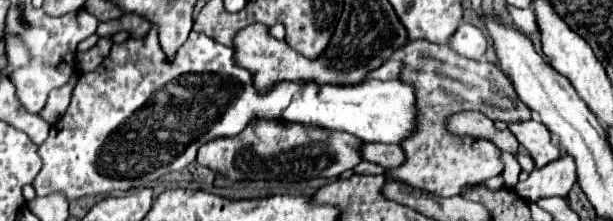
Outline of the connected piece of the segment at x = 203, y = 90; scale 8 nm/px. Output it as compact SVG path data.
M152 24L146 36L114 44L108 57L96 70L80 76L66 114L56 124L52 124L48 140L38 148L42 170L34 180L36 196L64 192L68 200L74 200L86 194L108 194L112 190L126 192L144 188L162 174L186 168L196 158L202 142L222 136L236 136L254 118L288 120L306 126L342 130L358 136L362 142L400 144L414 136L418 110L412 84L404 84L402 80L366 80L356 86L280 82L268 94L258 94L252 86L250 74L244 68L236 66L232 48L222 46L205 34L192 30L186 42L178 49L174 62L166 62L164 52L160 50L157 27Z

